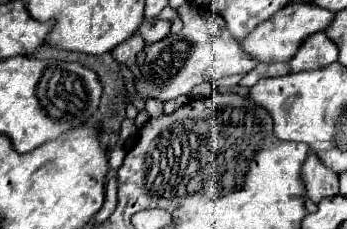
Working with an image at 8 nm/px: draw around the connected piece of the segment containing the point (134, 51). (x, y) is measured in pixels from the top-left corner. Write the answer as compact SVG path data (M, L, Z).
M134 33L128 41L120 43L120 45L112 51L112 55L114 55L114 59L116 59L118 63L128 65L134 77L140 79L141 72L138 67L136 67L136 57L138 57L140 51L144 51L144 41L142 41L142 37L140 37L138 33Z

